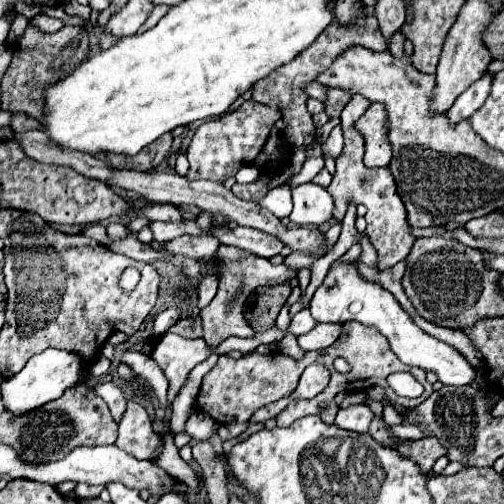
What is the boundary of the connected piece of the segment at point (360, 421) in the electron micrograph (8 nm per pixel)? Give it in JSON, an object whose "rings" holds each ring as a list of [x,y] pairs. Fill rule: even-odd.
{"rings":[[[350,405],[350,407],[338,411],[336,425],[342,429],[348,429],[348,431],[366,433],[372,419],[374,419],[374,413],[366,405]]]}

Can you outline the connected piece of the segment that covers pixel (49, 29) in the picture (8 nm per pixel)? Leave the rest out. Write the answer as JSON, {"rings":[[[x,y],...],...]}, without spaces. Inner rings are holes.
{"rings":[[[36,15],[34,19],[30,19],[30,25],[38,27],[38,29],[44,31],[44,33],[54,33],[54,31],[58,31],[60,27],[64,27],[64,23],[62,23],[60,19],[48,17],[48,15]]]}

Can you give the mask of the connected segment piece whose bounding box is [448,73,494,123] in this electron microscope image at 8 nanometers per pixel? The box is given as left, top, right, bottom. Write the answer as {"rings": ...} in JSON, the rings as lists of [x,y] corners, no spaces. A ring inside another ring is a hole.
{"rings":[[[486,73],[482,79],[478,79],[474,85],[470,85],[470,89],[466,89],[466,93],[462,93],[450,107],[450,111],[448,111],[450,123],[468,119],[474,111],[478,111],[490,93],[492,81],[494,81],[494,77],[490,73]]]}

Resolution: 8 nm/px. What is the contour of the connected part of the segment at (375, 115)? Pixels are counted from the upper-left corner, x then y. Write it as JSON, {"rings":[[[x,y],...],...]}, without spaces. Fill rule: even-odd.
{"rings":[[[370,105],[368,111],[356,121],[356,129],[366,137],[364,163],[368,167],[386,167],[392,159],[390,143],[386,141],[386,123],[382,105]]]}

